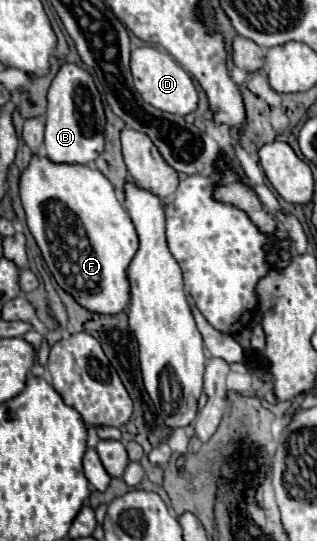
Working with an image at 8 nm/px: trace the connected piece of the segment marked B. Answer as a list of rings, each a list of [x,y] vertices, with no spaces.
[[[75,64],[61,66],[49,88],[47,126],[45,126],[45,156],[55,164],[91,164],[103,152],[105,112],[101,92],[91,74]]]

